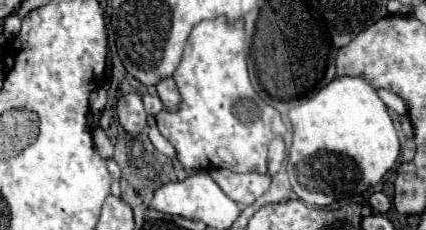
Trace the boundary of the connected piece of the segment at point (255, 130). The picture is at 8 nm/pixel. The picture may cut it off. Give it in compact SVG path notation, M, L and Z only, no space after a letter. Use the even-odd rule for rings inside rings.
M218 16L216 20L204 20L200 22L184 48L182 62L174 72L176 88L182 96L182 102L178 104L178 110L172 112L164 108L158 116L158 130L160 134L176 148L176 158L186 170L210 170L210 168L228 168L234 172L266 172L266 150L268 144L276 136L284 136L286 126L280 118L280 112L260 100L256 90L252 88L250 76L248 76L248 64L246 64L246 32L244 32L244 20L230 22L226 16Z

